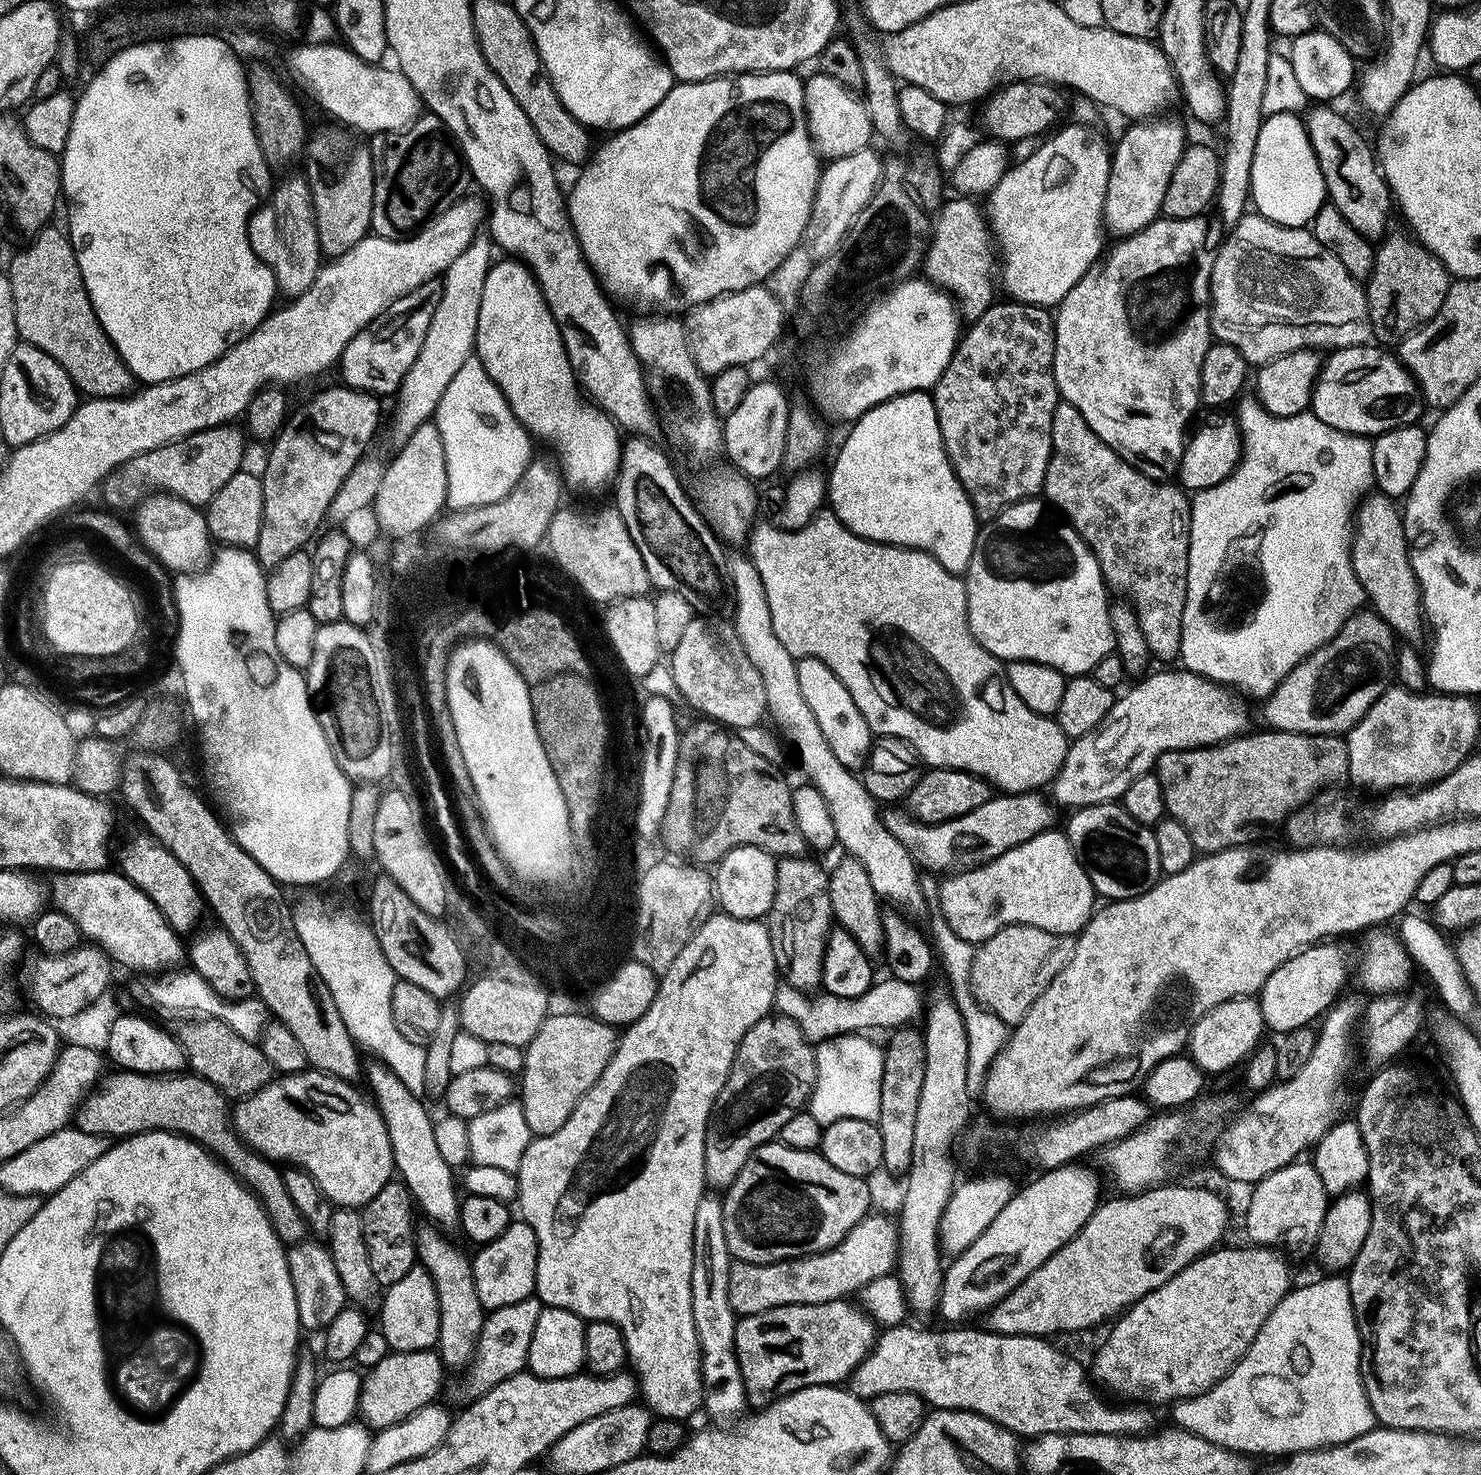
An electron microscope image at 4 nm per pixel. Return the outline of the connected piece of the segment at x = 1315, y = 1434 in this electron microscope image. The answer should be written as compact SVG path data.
M1332 1274L1327 1277L1329 1280L1316 1280L1313 1284L1308 1284L1305 1288L1293 1287L1288 1295L1284 1297L1277 1308L1270 1314L1270 1318L1264 1324L1263 1335L1269 1336L1268 1348L1263 1342L1257 1343L1249 1348L1248 1355L1244 1356L1239 1364L1234 1365L1226 1375L1216 1383L1209 1392L1204 1392L1201 1396L1192 1396L1188 1400L1181 1400L1175 1405L1174 1411L1179 1423L1187 1432L1198 1434L1210 1442L1214 1442L1223 1448L1229 1448L1231 1452L1242 1452L1253 1454L1252 1452L1265 1452L1268 1456L1280 1456L1285 1454L1295 1454L1298 1452L1310 1452L1327 1448L1329 1446L1339 1446L1366 1434L1377 1423L1376 1416L1372 1413L1370 1402L1364 1393L1364 1379L1360 1377L1362 1361L1360 1361L1360 1336L1362 1328L1356 1319L1356 1312L1352 1308L1352 1299L1348 1289L1348 1281L1343 1275Z

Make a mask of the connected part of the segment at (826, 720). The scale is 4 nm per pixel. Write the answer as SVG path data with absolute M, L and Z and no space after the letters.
M805 656L797 659L796 666L802 695L817 716L821 727L832 734L840 728L838 755L841 762L851 770L863 769L874 743L874 734L868 729L866 718L862 718L858 706L854 706L854 698L850 698L850 690L846 690L846 686L842 686L842 682L836 677L834 670L830 670L830 666L826 666L826 662L822 662L819 658Z

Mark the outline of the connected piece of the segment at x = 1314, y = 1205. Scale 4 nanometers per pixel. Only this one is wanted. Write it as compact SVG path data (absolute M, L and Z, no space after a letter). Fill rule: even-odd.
M1297 1162L1274 1170L1266 1179L1251 1189L1248 1213L1244 1224L1253 1245L1283 1250L1285 1253L1308 1252L1316 1247L1316 1239L1322 1230L1322 1218L1330 1203L1328 1191L1318 1178L1318 1170L1311 1163Z

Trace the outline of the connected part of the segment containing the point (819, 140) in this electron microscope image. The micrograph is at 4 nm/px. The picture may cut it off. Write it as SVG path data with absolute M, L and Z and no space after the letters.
M815 75L804 80L804 113L808 115L808 129L817 153L834 161L869 147L873 143L871 140L874 140L874 133L865 101L833 76Z

